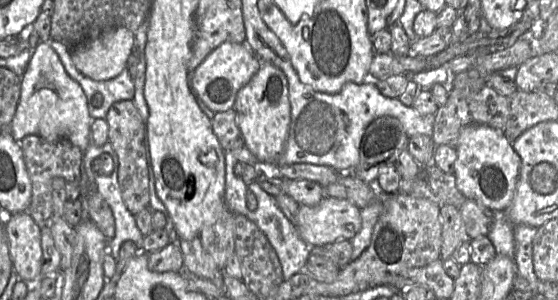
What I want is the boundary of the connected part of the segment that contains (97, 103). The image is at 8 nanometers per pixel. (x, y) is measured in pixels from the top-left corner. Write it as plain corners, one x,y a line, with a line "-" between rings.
54,40
45,43
48,43
58,54
67,73
81,85
87,97
89,114
92,118
105,119
114,103
133,99
135,85
128,70
124,69
113,79
96,81
77,70
71,58
72,49
70,47

